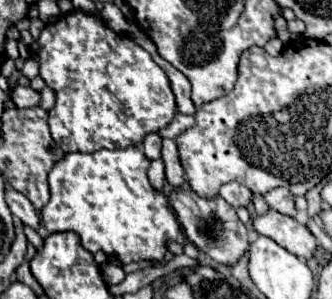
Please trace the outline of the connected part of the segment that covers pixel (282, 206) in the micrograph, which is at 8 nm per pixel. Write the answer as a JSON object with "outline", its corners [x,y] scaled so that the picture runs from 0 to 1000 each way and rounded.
{"outline":[[[834,625],[834,632],[816,632],[810,645],[792,652],[798,679],[822,699],[822,706],[840,706],[852,719],[870,719],[883,726],[895,706],[889,706],[889,686],[883,686],[883,666],[877,666],[877,639],[870,632],[852,632],[852,625]]]}

